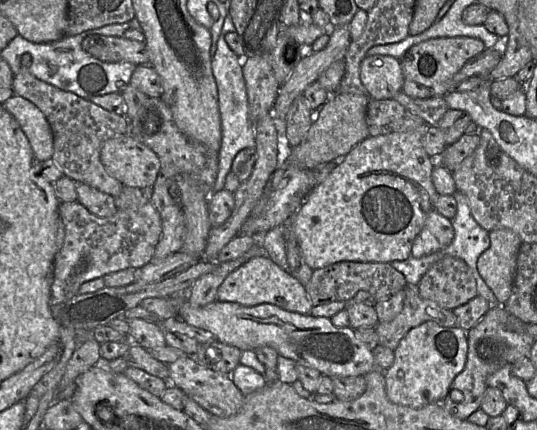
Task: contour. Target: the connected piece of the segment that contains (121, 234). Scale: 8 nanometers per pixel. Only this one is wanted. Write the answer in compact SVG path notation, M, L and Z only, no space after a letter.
M77 200L63 202L59 206L59 215L64 227L64 241L54 260L51 296L54 302L60 303L78 295L84 282L149 263L162 232L160 214L150 200L134 209L117 209L110 217L92 214Z

